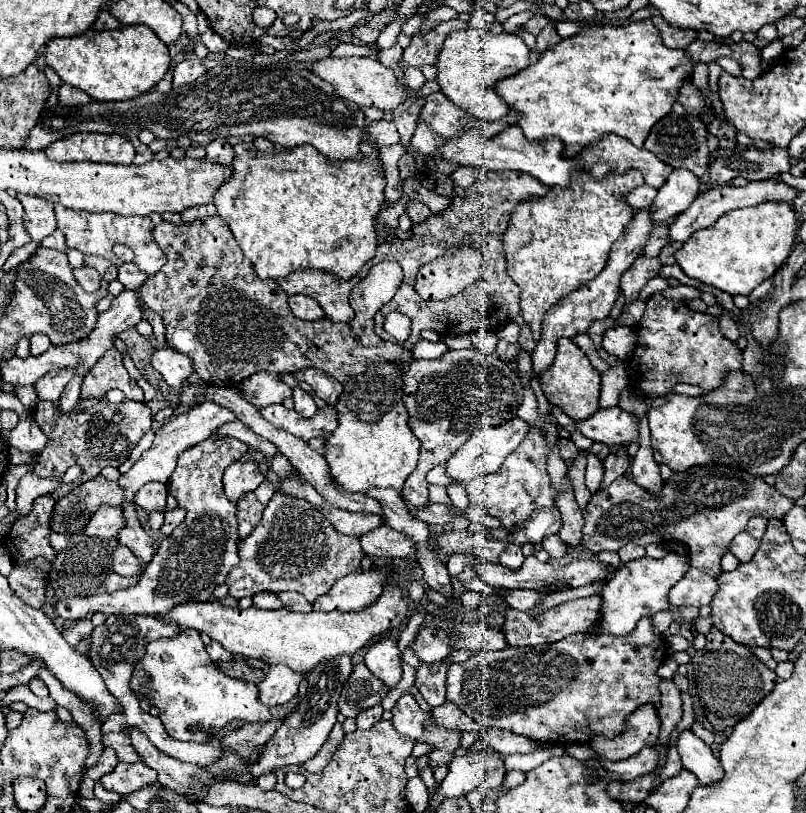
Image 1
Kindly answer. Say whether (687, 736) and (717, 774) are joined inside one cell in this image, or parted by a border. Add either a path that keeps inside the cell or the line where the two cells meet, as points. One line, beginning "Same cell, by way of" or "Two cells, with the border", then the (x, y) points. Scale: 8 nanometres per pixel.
Same cell, by way of (694, 755)

